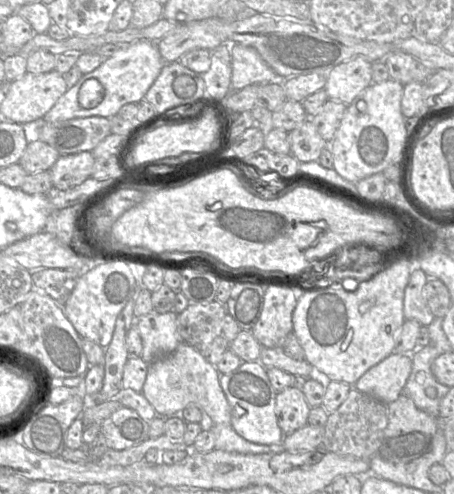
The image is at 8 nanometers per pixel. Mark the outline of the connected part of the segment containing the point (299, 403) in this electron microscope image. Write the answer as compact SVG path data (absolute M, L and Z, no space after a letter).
M294 386L277 393L275 414L284 435L307 425L310 409L303 391Z

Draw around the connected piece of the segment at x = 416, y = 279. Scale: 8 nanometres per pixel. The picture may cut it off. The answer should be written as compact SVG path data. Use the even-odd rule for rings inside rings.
M414 268L410 274L404 293L404 317L428 326L436 318L430 311L425 298L427 275L420 269Z

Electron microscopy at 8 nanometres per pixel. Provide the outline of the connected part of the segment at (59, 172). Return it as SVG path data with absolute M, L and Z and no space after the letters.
M89 151L60 155L49 170L52 187L67 190L80 185L91 177L95 161L92 152Z

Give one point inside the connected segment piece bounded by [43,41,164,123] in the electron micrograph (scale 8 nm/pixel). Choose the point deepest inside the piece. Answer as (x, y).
(125, 77)

